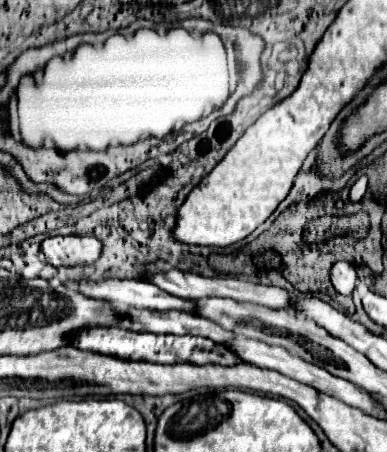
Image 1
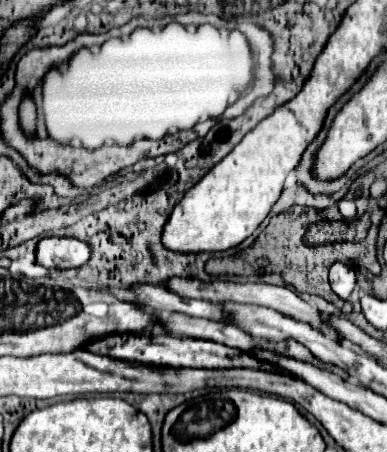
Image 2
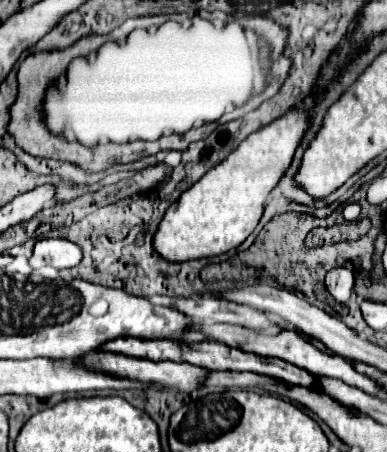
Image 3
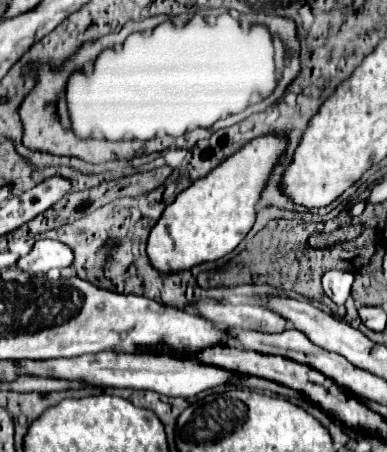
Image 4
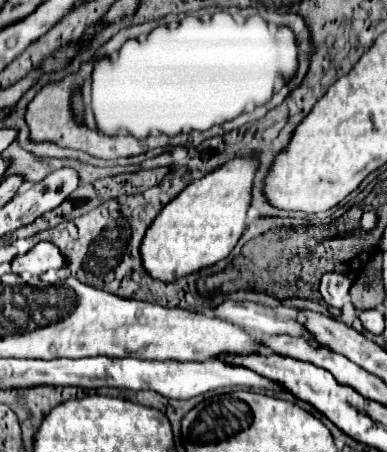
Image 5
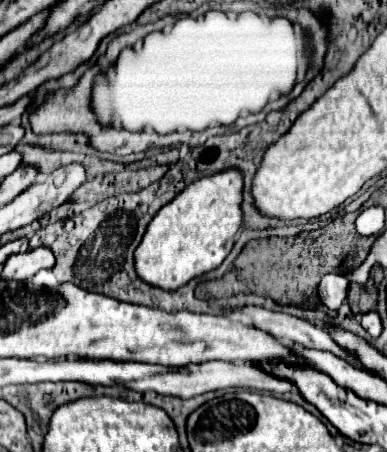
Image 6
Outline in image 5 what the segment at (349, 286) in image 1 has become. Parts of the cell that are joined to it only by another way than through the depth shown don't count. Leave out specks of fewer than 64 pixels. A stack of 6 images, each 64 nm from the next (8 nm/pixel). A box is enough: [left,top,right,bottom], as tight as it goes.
[320,272,354,308]

